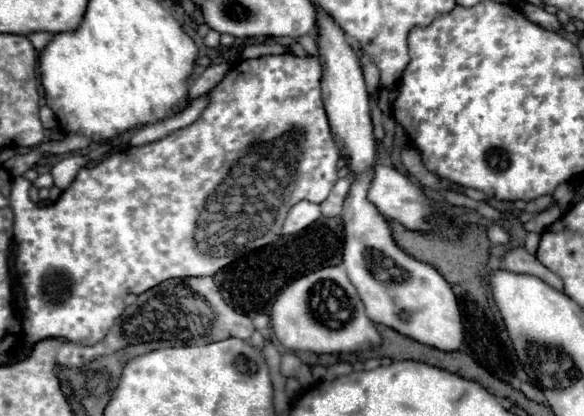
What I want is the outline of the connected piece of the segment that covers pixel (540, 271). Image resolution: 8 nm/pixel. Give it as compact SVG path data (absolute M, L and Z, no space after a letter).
M514 248L512 252L508 252L504 258L502 258L502 264L506 270L514 272L514 274L530 274L530 276L536 276L540 280L544 280L548 286L552 286L554 290L558 292L564 292L564 284L560 282L560 278L550 272L544 264L538 262L536 256L528 254L524 248Z

